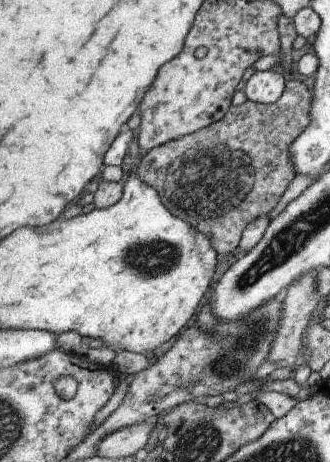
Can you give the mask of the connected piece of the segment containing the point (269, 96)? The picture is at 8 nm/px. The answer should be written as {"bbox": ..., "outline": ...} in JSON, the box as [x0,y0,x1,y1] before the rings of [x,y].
{"bbox":[243,71,285,105],"outline":[[[255,71],[245,82],[243,92],[247,101],[268,105],[281,96],[285,83],[281,72]]]}

